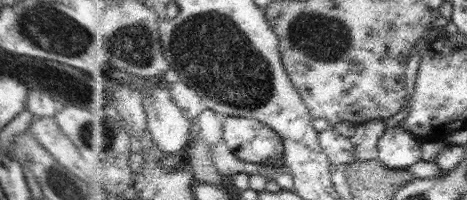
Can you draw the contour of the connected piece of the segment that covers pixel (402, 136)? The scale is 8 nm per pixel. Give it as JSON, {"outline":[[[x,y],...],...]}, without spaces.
{"outline":[[[404,124],[388,128],[380,140],[379,158],[397,170],[407,170],[424,157],[424,140],[412,133]]]}

